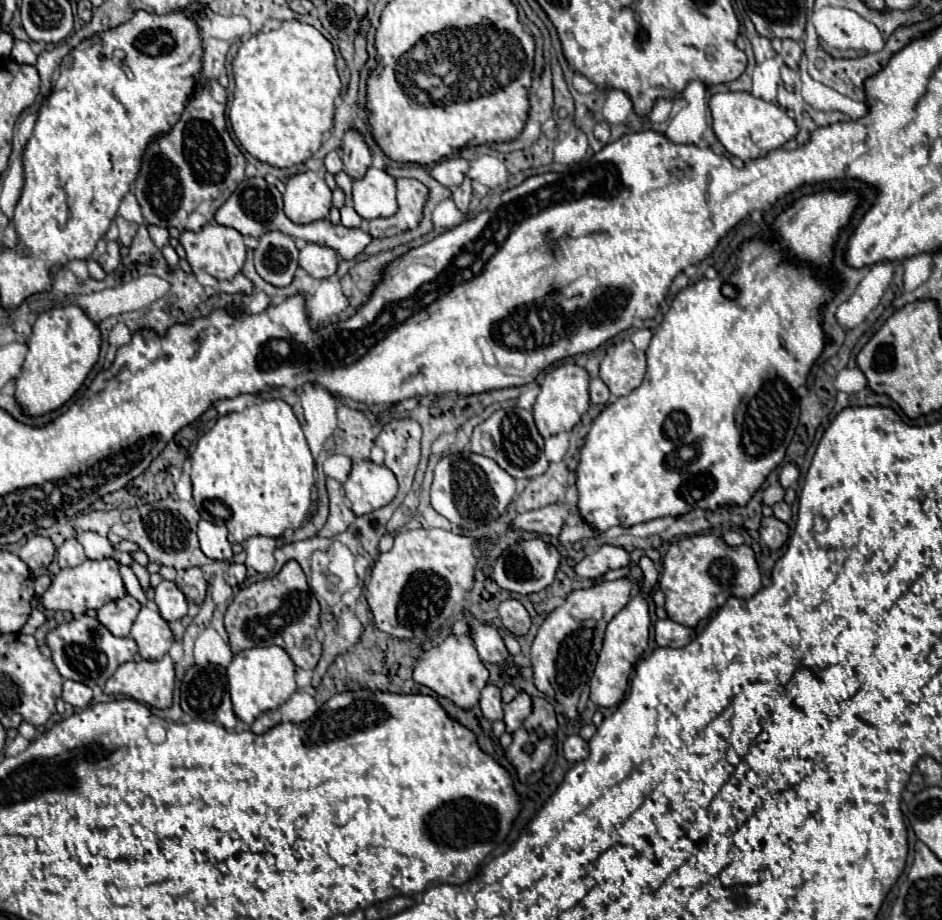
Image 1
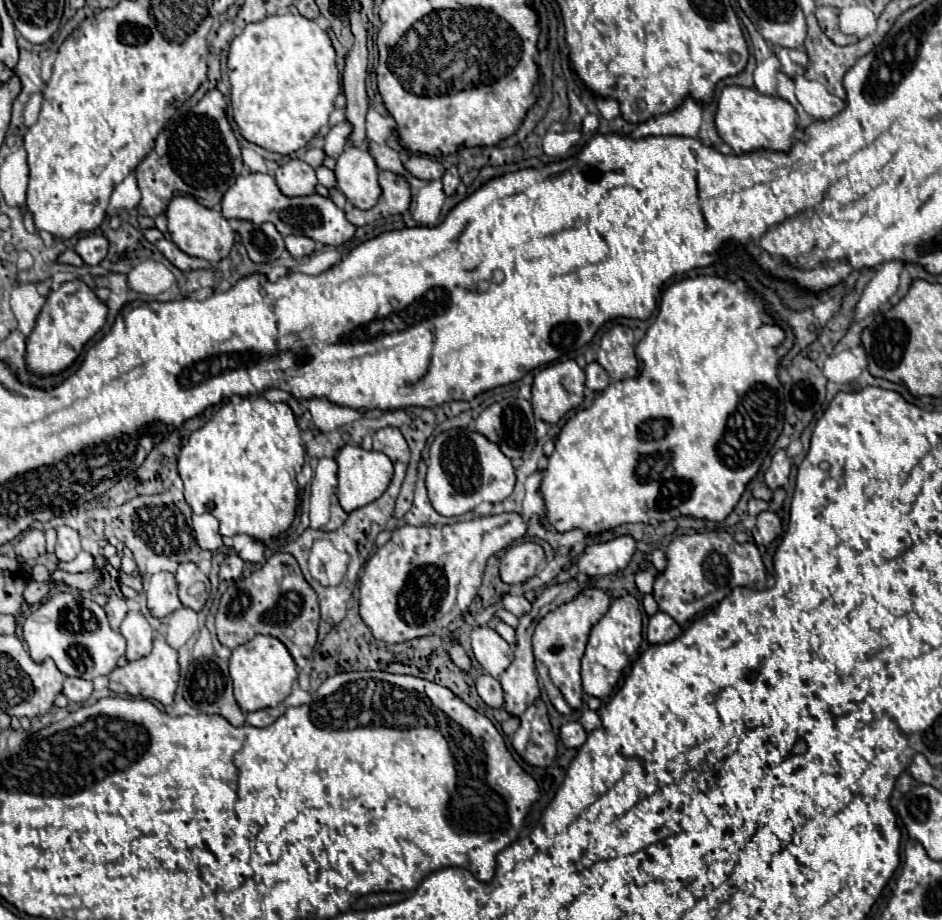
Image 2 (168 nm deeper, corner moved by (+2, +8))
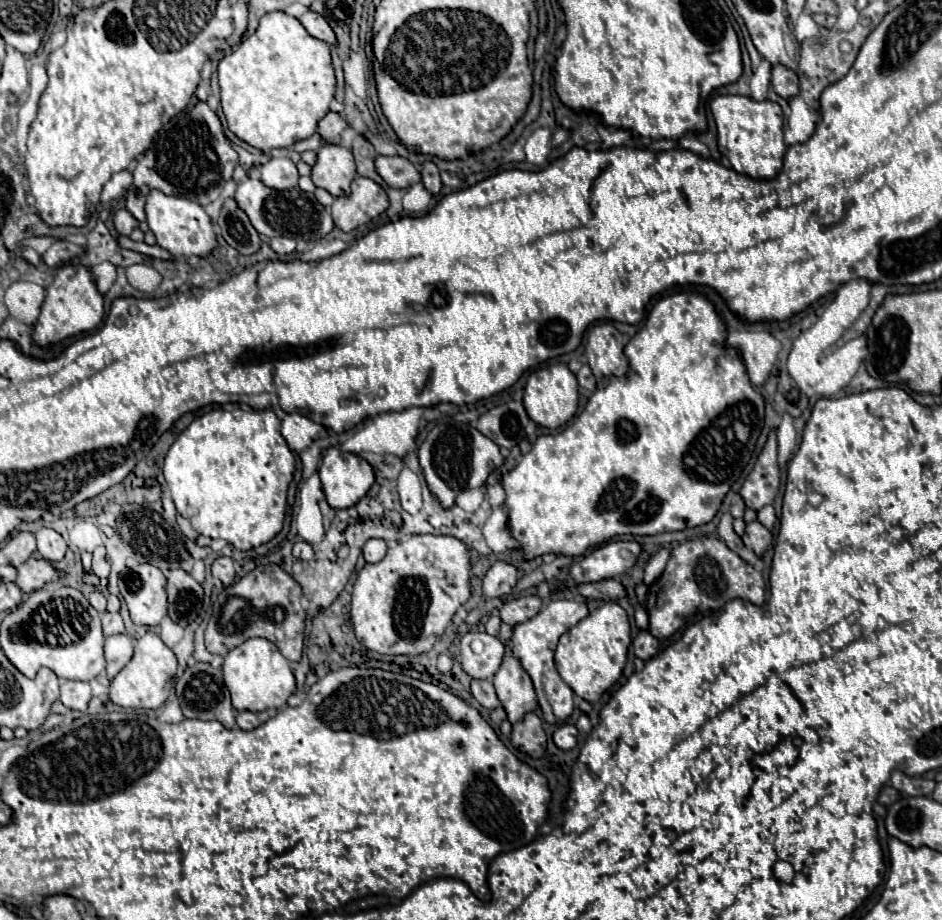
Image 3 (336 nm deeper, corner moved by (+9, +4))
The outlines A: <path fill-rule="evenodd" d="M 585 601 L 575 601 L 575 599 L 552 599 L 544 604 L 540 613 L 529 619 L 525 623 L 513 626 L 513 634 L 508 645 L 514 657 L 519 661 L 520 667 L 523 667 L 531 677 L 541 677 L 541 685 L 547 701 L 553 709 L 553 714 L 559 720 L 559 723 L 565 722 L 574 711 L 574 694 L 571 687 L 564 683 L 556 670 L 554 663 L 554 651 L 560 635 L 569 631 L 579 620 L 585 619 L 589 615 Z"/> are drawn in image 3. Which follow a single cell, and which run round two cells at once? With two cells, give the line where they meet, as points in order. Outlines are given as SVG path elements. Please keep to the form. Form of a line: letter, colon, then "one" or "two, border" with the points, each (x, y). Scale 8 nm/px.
A: one

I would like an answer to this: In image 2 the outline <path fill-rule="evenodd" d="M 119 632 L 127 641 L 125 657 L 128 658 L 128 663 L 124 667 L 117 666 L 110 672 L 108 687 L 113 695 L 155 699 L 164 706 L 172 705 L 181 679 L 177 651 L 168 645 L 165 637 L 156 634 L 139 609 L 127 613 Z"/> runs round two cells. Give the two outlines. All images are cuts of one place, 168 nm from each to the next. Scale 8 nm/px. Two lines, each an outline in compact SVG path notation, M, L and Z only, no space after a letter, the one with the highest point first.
M141 610L129 611L120 624L119 632L127 641L125 657L129 661L141 659L152 652L156 632Z
M156 634L153 641L152 652L141 659L135 659L135 661L129 661L124 667L117 666L110 672L109 684L110 690L113 695L117 696L129 696L142 699L155 699L162 705L172 705L174 701L174 695L179 685L180 668L178 665L178 655L174 648L168 645L165 637L161 634Z

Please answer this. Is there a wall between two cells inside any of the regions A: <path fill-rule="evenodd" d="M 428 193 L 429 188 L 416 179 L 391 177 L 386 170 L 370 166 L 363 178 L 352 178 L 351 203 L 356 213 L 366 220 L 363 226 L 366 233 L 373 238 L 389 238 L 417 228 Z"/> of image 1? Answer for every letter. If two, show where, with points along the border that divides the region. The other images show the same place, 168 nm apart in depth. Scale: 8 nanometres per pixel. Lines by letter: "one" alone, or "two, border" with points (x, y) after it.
A: two, border (395, 178), (397, 205), (395, 213), (386, 217), (379, 216), (366, 220)

